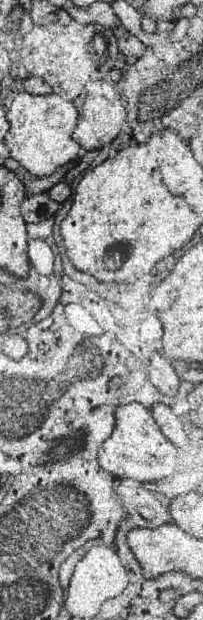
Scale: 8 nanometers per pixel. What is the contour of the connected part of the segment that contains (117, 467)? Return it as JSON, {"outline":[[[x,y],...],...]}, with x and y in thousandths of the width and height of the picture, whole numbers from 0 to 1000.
{"outline":[[[700,652],[591,655],[571,665],[571,694],[512,716],[493,752],[562,768],[640,768],[709,781],[857,768],[897,752],[897,723],[857,719],[749,674],[749,661]]]}

